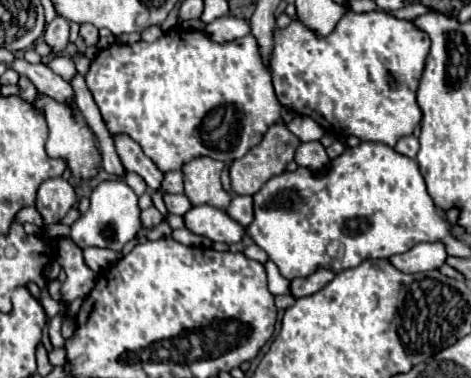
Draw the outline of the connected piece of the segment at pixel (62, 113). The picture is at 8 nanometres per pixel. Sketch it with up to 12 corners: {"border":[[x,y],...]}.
{"border":[[20,77],[20,97],[46,113],[50,157],[90,179],[100,165],[96,137],[82,113],[40,95]]}

